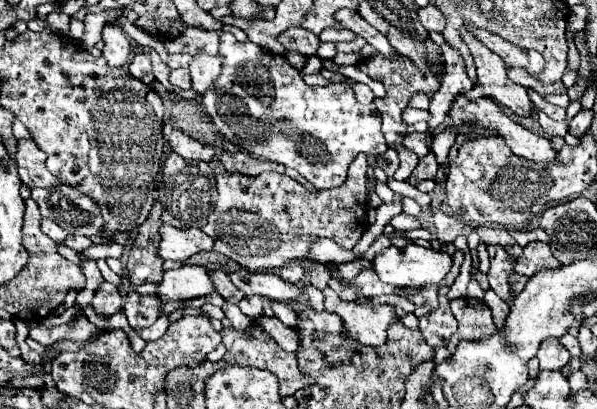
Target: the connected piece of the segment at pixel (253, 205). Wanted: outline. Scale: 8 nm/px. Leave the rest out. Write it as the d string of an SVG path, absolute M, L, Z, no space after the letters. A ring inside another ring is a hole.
M361 154L351 164L349 178L343 186L311 192L285 174L263 172L261 176L248 177L216 168L217 200L209 210L203 232L213 238L215 252L257 272L283 268L289 260L305 258L317 238L331 238L343 248L353 248L369 226L365 174L367 158ZM339 198L345 200L339 202Z

